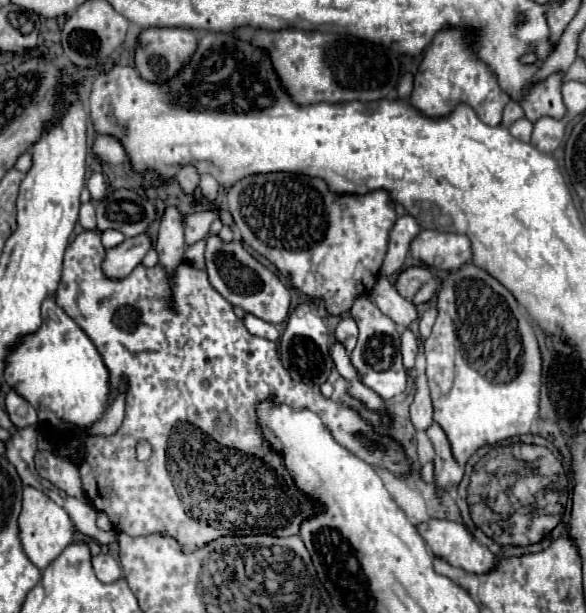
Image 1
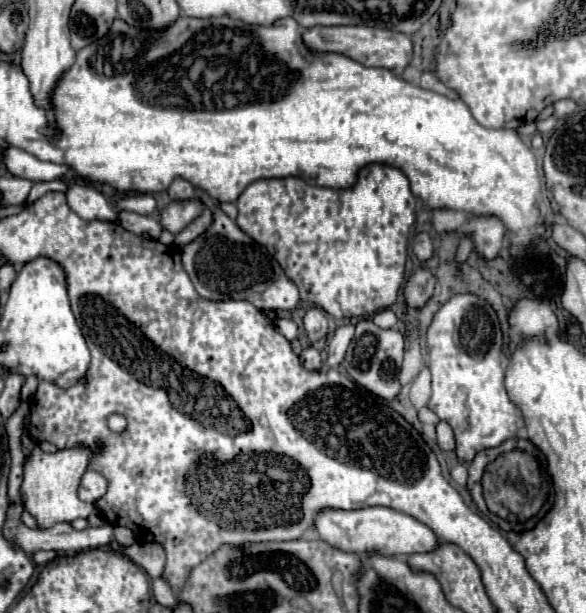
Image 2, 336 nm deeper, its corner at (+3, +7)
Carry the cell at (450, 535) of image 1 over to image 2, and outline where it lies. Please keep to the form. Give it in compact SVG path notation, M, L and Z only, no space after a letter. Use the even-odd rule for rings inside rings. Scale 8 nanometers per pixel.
M372 506L372 508L350 510L350 512L322 510L322 514L318 514L316 530L320 538L332 544L334 548L344 552L350 550L356 554L364 554L366 550L378 550L390 556L410 556L416 552L432 552L440 544L438 536L424 522L416 520L410 514L404 514L386 506Z

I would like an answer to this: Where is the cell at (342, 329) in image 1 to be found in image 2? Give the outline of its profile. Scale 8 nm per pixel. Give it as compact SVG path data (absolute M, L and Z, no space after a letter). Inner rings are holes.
M344 324L344 326L340 326L334 332L334 336L332 336L330 344L328 344L330 350L328 350L328 358L326 358L324 366L322 366L322 370L336 368L342 362L342 358L346 354L346 348L348 348L348 344L352 340L352 336L354 336L354 324Z

